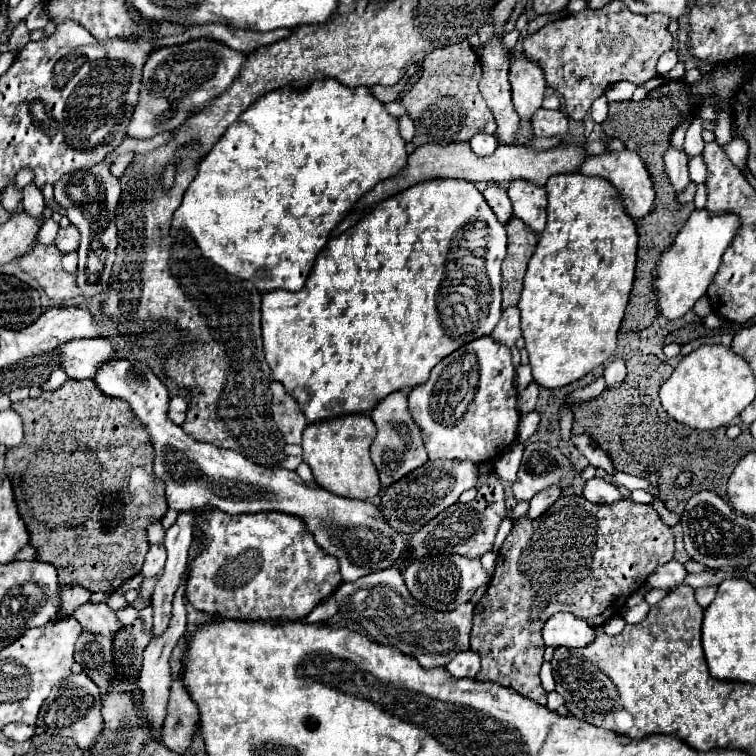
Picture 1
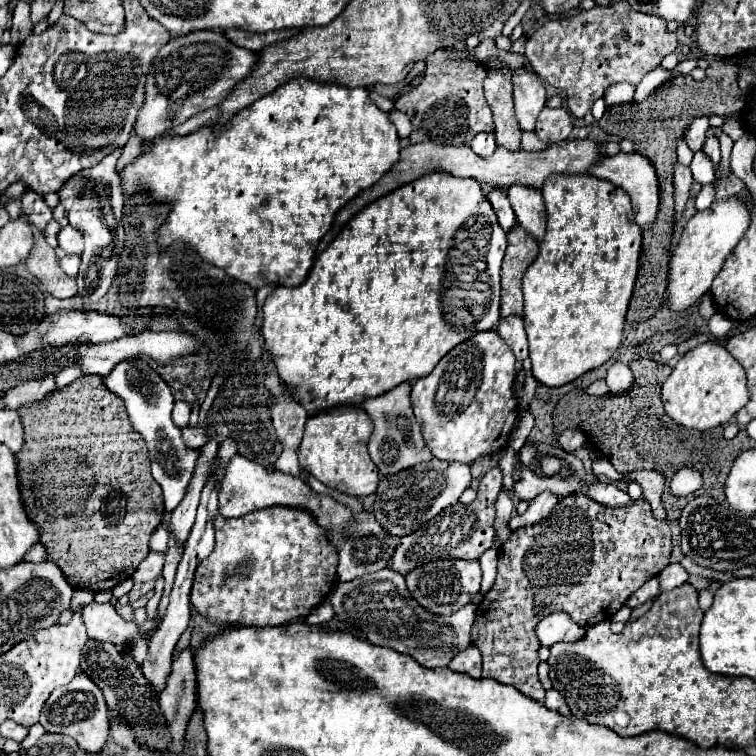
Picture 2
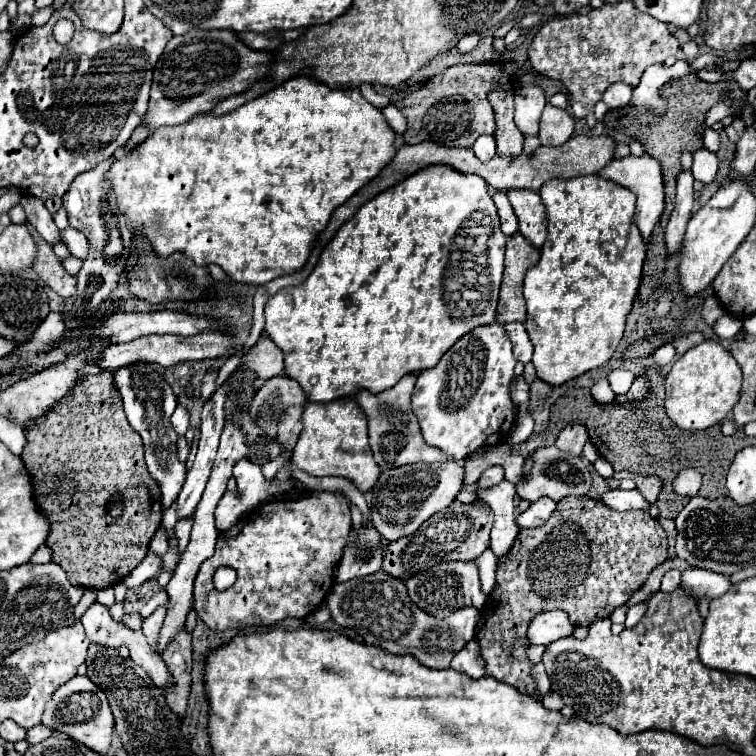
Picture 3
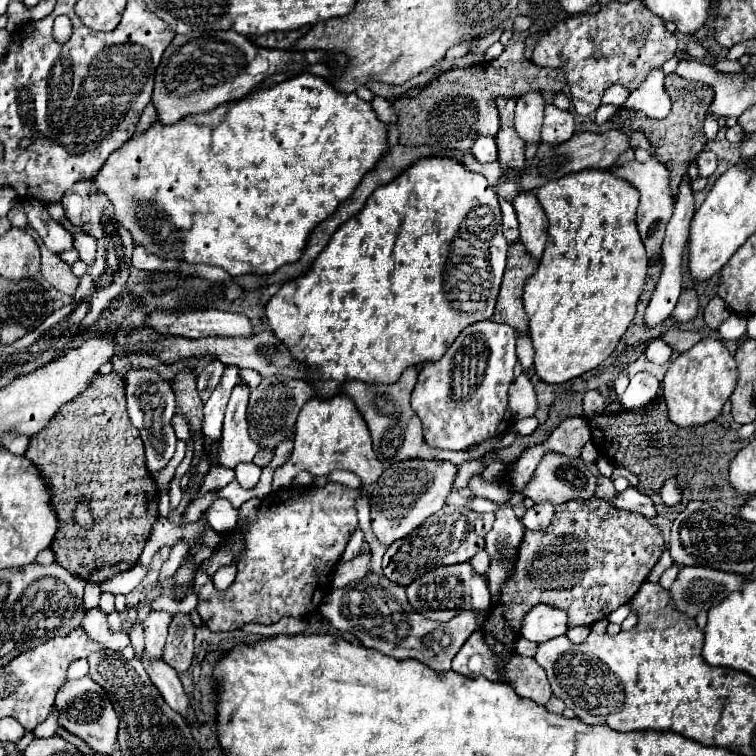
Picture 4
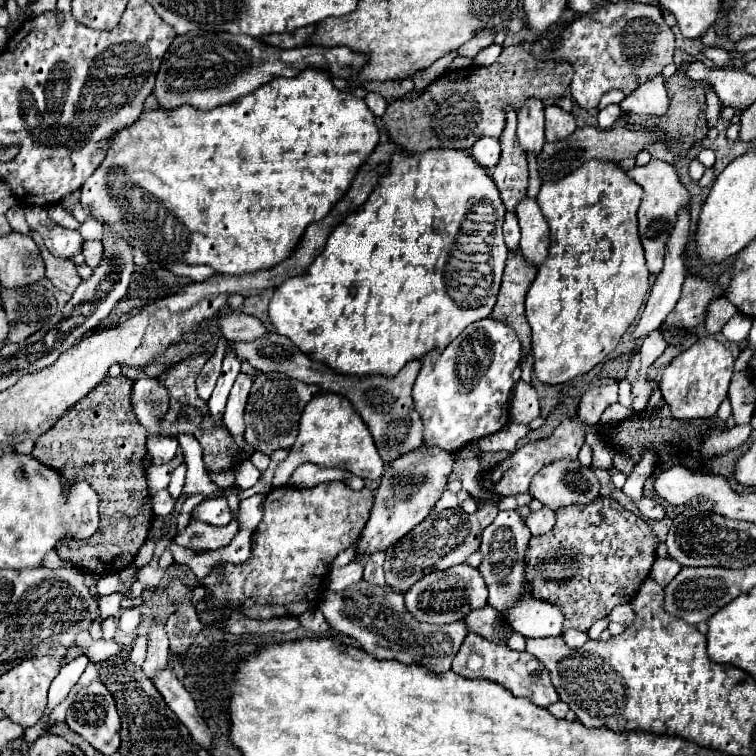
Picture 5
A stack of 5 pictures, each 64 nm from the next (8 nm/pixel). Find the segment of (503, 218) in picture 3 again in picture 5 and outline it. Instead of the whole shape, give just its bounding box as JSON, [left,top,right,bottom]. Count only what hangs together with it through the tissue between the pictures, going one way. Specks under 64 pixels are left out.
[504,210,520,250]

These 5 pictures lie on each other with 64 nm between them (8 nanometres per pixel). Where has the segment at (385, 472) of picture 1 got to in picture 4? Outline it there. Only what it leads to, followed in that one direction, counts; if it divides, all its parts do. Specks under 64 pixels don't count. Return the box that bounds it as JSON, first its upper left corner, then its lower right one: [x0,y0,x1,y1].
[344,366,514,466]

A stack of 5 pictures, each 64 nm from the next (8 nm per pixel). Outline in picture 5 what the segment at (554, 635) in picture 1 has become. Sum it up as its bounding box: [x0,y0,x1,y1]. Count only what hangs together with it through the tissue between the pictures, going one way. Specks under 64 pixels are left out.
[478,510,564,638]

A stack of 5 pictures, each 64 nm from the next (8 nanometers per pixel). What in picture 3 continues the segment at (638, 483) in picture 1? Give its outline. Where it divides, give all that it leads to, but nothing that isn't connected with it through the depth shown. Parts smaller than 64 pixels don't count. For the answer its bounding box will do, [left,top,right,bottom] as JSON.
[593,456,615,479]

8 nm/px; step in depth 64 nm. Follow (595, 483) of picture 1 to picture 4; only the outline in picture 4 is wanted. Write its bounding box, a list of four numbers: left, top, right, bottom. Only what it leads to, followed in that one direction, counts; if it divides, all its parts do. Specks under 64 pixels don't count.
[610,488,656,518]

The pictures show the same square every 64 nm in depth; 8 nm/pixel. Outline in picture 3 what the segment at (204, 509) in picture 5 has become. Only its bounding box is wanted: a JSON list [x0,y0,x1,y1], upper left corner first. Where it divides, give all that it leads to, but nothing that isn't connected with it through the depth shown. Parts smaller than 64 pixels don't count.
[216,460,302,530]

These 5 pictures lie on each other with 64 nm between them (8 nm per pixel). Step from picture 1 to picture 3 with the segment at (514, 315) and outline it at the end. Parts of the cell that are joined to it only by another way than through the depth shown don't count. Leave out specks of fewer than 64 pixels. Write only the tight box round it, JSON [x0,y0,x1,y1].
[504,322,532,362]

